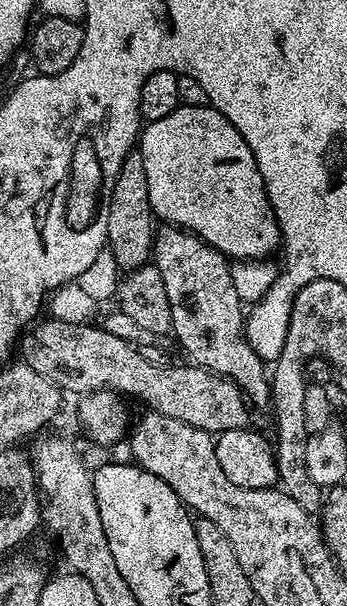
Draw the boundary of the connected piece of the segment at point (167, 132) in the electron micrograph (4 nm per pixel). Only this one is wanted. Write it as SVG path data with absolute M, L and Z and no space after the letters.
M181 104L175 110L171 110L171 114L167 114L167 118L150 120L144 127L145 133L141 136L139 151L143 162L143 170L147 176L149 211L153 213L158 221L164 222L169 226L183 228L187 232L194 232L203 242L207 242L212 248L222 252L226 258L232 258L237 262L261 262L266 258L272 257L269 255L276 248L278 251L281 244L281 231L277 225L271 202L267 198L267 190L263 186L263 178L259 174L259 166L257 165L255 154L251 154L251 146L247 146L243 134L239 134L239 130L235 130L235 126L231 126L231 122L227 122L227 118L223 114L219 114L214 108L205 104Z

